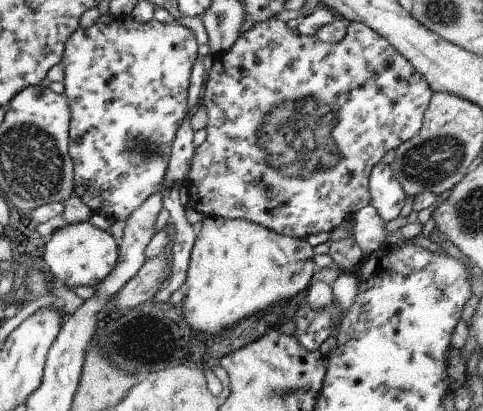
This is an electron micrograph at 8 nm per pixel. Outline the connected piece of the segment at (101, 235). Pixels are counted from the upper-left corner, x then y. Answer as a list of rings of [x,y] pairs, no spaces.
[[[84,222],[64,225],[57,229],[45,245],[45,260],[54,278],[64,279],[70,289],[78,285],[95,287],[115,268],[119,259],[118,245],[112,235]]]

